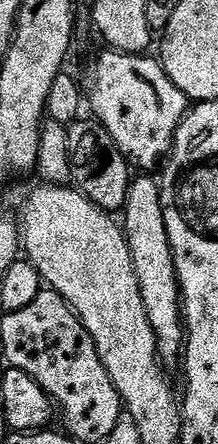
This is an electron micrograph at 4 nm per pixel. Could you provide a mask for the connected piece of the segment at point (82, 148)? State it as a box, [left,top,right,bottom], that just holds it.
[67,119,133,214]

